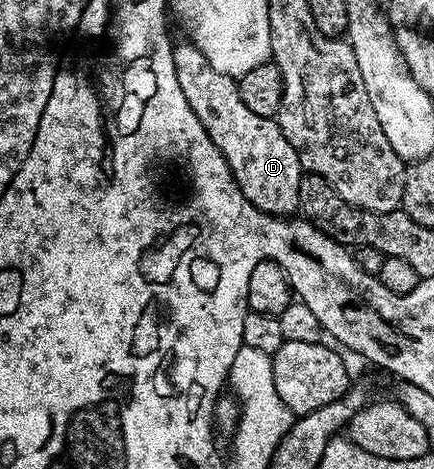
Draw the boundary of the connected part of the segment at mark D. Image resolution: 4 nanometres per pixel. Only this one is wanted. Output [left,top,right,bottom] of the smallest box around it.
[173,42,304,217]

